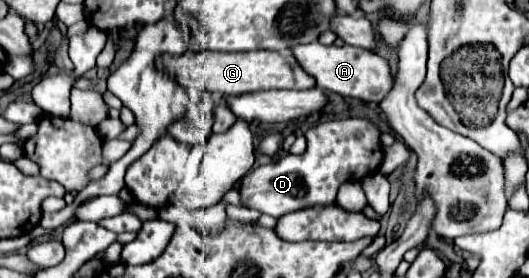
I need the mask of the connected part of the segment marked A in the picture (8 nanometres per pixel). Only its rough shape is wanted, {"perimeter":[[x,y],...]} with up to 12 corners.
{"perimeter":[[296,45],[316,85],[368,103],[394,87],[390,63],[350,45]]}

